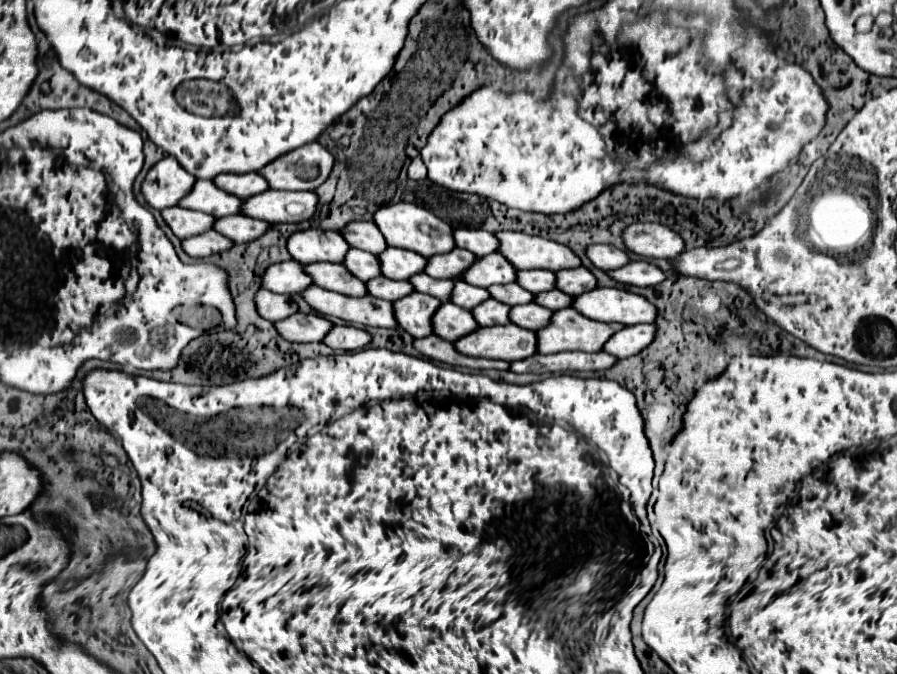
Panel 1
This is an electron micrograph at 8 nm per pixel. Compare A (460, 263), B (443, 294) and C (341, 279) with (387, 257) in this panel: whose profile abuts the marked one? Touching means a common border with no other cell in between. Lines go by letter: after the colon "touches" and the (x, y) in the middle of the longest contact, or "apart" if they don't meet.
A: touches (426, 265)
B: touches (416, 275)
C: apart

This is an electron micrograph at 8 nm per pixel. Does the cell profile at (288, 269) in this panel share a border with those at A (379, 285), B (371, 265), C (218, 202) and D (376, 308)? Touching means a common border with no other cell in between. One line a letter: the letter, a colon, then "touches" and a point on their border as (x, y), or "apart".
A: apart
B: apart
C: apart
D: touches (306, 289)

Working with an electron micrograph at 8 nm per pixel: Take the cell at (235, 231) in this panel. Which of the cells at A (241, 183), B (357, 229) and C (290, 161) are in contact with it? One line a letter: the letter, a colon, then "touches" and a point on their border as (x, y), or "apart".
A: apart
B: apart
C: apart

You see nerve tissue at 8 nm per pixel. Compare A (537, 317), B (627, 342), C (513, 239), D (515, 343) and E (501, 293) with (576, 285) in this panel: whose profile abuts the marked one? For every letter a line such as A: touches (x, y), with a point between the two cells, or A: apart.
A: apart
B: apart
C: touches (569, 268)
D: apart
E: apart

